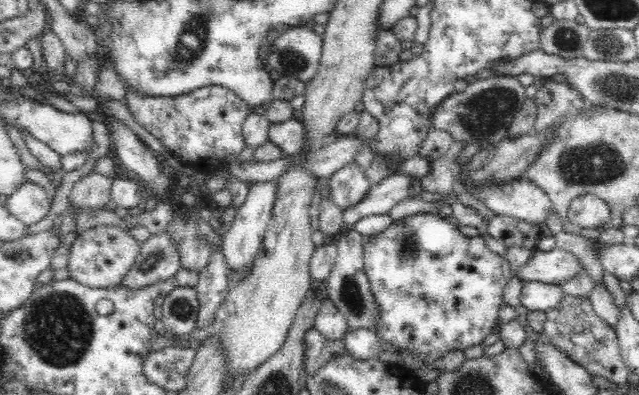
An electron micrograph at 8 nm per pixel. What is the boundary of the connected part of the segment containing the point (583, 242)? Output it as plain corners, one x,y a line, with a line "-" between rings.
561,231
555,236
556,247
561,250
569,250
577,255
577,259
585,265
587,275
593,279
595,284
605,287
604,270
602,264
598,260
598,244
599,239
585,238
579,234
571,234

